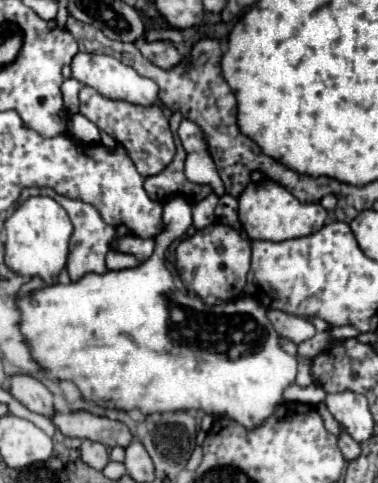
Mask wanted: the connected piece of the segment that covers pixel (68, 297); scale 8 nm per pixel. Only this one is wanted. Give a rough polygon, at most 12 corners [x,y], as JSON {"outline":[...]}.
{"outline":[[164,250],[18,294],[84,400],[260,426],[296,378],[252,296],[206,306]]}

